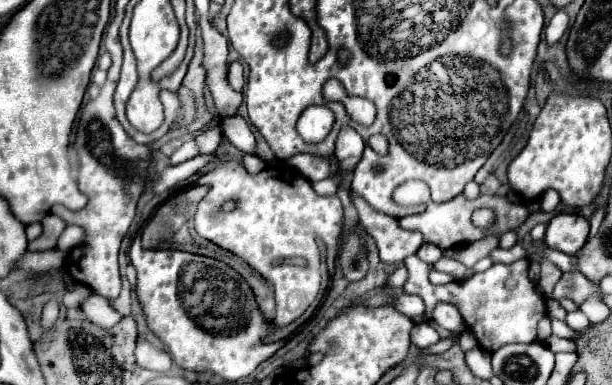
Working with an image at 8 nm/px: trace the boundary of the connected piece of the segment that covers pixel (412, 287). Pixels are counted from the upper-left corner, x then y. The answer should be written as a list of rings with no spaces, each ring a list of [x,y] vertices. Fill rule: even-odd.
[[[416,254],[408,256],[408,260],[404,260],[404,266],[408,268],[408,284],[404,284],[404,292],[418,294],[426,302],[424,316],[416,316],[414,322],[432,322],[434,304],[448,302],[460,310],[466,326],[488,352],[496,352],[496,348],[502,348],[504,344],[532,342],[532,338],[536,338],[538,322],[546,316],[546,300],[536,292],[534,282],[528,278],[528,264],[530,262],[526,258],[508,266],[492,264],[486,272],[478,272],[464,282],[434,286],[428,282],[424,262]]]

